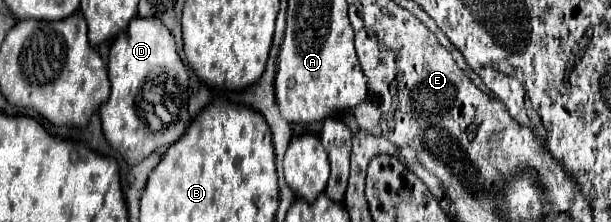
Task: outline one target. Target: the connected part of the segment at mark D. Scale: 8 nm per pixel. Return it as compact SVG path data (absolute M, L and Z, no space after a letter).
M135 16L127 30L119 34L109 50L109 80L111 96L99 106L99 116L103 124L103 134L107 142L125 158L129 166L139 164L143 158L159 150L161 146L171 146L189 128L191 118L187 112L189 104L189 74L179 58L173 34L159 22L159 18L139 18Z

